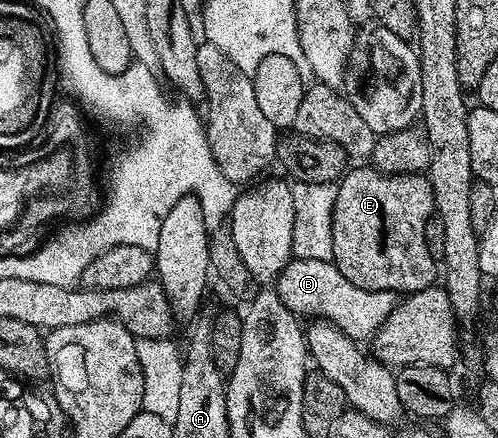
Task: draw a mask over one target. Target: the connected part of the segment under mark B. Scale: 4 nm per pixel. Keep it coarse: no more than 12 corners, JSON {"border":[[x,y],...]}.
{"border":[[292,258],[277,276],[295,315],[371,339],[400,301],[336,264]]}

